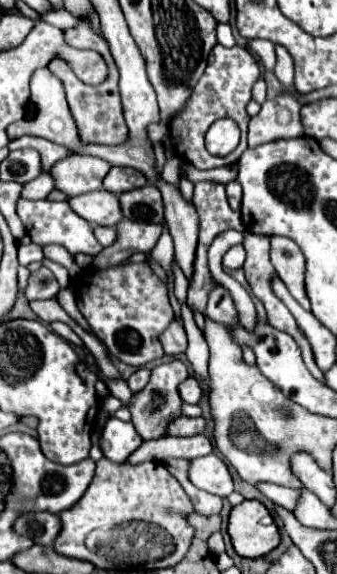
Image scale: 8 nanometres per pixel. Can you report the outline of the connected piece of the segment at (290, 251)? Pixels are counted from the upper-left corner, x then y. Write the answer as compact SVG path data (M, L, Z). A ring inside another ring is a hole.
M272 237L270 261L272 261L276 273L280 275L280 279L286 283L292 297L308 311L310 301L302 299L304 283L302 283L302 251L300 251L300 247L288 237Z

